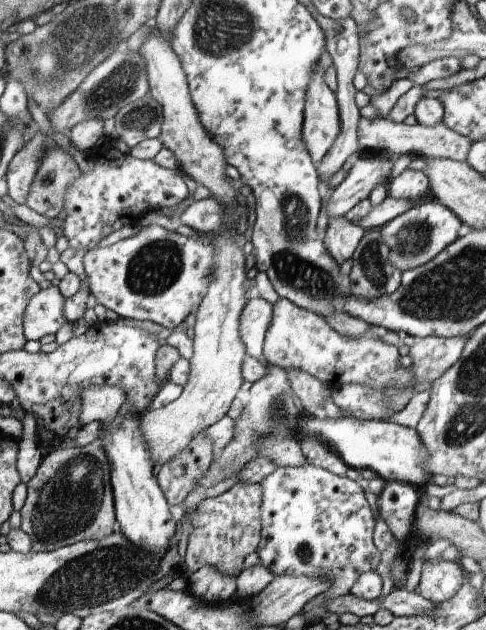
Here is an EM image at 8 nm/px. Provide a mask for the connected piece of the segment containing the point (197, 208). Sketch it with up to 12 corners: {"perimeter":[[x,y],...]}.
{"perimeter":[[203,199],[188,206],[178,220],[208,235],[224,224],[220,201]]}

